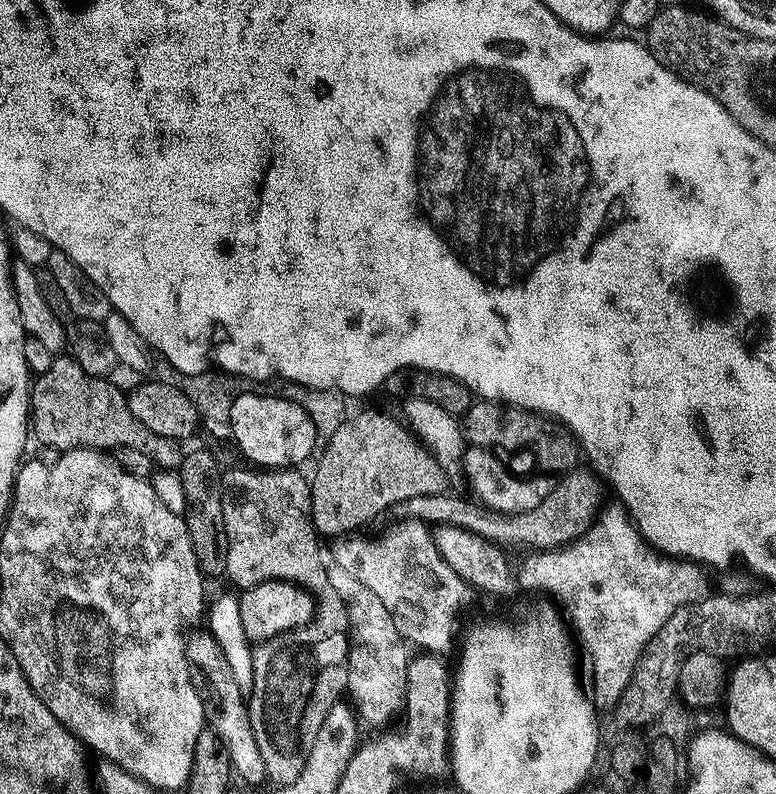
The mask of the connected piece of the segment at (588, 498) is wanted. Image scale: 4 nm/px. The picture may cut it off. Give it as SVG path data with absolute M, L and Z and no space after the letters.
M583 468L571 469L565 473L554 485L550 494L542 500L536 508L528 512L514 515L494 515L475 501L466 502L458 494L440 493L438 495L419 495L407 501L409 515L427 524L458 525L467 533L486 537L499 544L514 541L534 546L536 550L552 550L560 548L577 539L588 531L593 521L599 515L604 500L604 490L601 482L588 470Z

